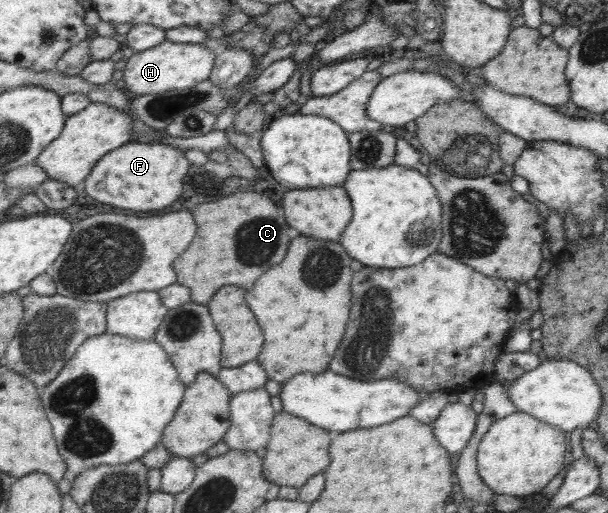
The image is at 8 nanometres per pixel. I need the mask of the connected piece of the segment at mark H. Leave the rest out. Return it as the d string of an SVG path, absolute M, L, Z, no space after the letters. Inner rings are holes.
M167 40L150 50L136 52L123 69L123 78L131 95L144 96L172 90L186 90L211 78L214 69L217 68L218 55L219 52L205 48L200 43L182 44Z

